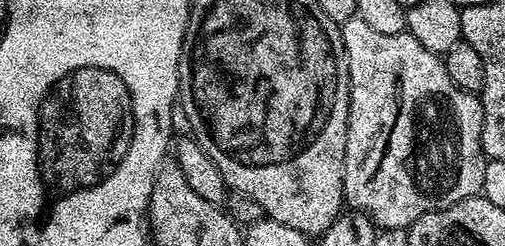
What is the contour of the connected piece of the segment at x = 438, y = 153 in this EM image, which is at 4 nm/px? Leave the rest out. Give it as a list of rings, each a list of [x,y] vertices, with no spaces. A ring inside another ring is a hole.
[[[358,18],[347,20],[341,25],[343,29],[343,45],[345,58],[349,66],[349,114],[347,115],[347,141],[345,142],[345,162],[343,163],[343,199],[348,209],[355,212],[365,212],[371,217],[373,223],[380,229],[406,228],[430,212],[453,206],[470,196],[478,196],[483,190],[485,166],[488,159],[483,155],[481,146],[481,126],[483,125],[483,101],[476,93],[461,90],[449,78],[442,59],[436,53],[425,50],[417,38],[404,30],[401,34],[380,34],[365,26]]]

